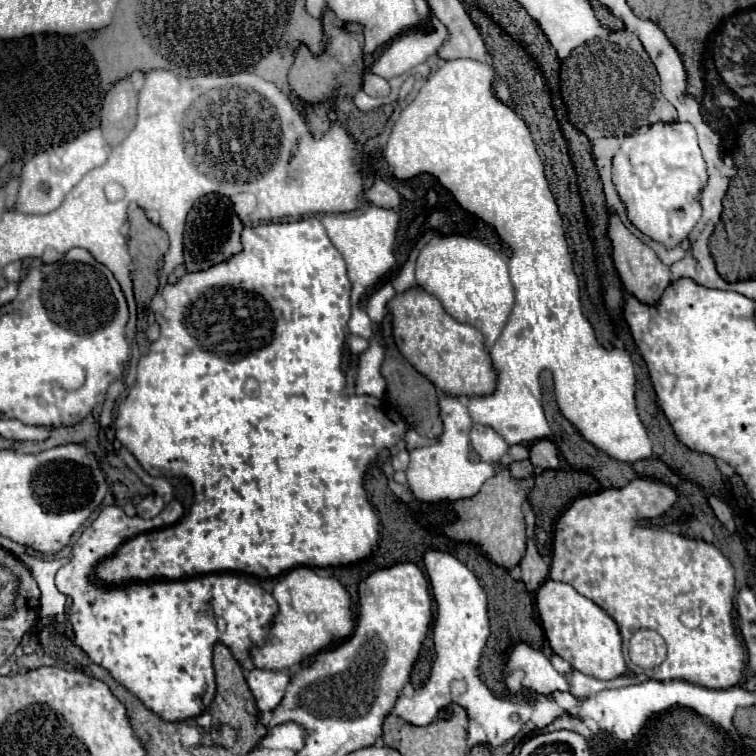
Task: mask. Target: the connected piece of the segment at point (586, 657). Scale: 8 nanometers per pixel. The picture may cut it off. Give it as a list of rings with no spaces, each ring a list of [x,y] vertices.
[[[546,580],[538,594],[536,606],[542,620],[542,628],[546,624],[546,638],[550,648],[560,658],[568,660],[574,670],[594,676],[598,680],[612,680],[626,672],[624,656],[622,656],[622,638],[618,632],[616,622],[592,600],[578,594],[570,584]]]

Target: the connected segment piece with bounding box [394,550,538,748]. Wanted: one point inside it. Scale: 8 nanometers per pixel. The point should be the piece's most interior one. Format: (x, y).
(461, 627)

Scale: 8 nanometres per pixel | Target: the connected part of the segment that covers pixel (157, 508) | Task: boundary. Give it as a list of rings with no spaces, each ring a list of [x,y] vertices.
[[[152,494],[152,496],[142,498],[142,502],[136,506],[136,514],[138,514],[140,518],[154,518],[154,516],[158,516],[158,514],[162,512],[162,508],[164,508],[162,496]]]

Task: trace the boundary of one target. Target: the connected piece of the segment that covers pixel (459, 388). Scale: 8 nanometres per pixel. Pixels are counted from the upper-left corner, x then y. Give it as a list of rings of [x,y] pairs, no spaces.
[[[412,288],[396,294],[388,302],[388,310],[392,314],[392,334],[400,354],[436,388],[452,396],[484,396],[494,390],[496,372],[484,350],[482,334],[474,326],[454,320],[436,296],[422,288]]]

